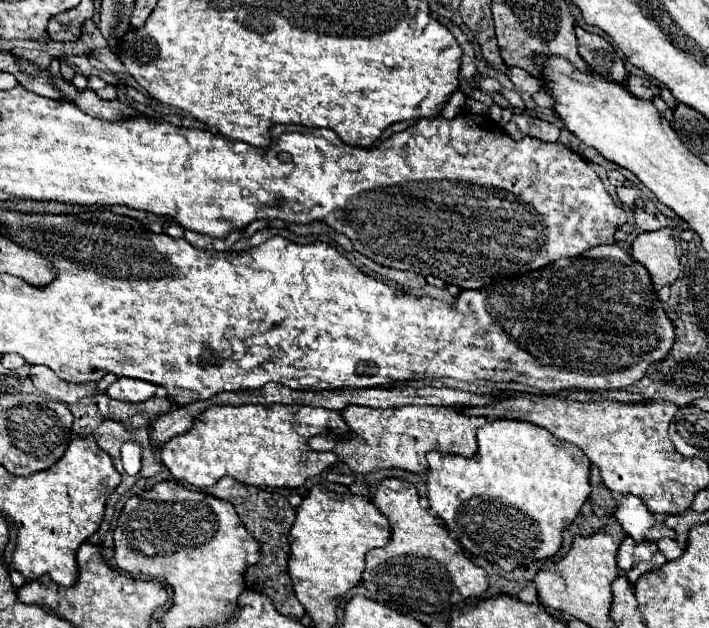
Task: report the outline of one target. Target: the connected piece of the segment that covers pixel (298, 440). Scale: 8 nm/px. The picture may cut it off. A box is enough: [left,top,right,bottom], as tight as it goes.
[161,405,349,489]

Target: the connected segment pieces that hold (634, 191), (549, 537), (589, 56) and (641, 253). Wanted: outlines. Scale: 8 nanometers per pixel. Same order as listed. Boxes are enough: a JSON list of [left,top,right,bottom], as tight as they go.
[[617,187,639,211],[427,419,591,571],[575,27,627,83],[631,229,681,291]]

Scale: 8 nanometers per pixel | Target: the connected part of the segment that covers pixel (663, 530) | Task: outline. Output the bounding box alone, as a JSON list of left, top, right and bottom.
[615,497,675,543]

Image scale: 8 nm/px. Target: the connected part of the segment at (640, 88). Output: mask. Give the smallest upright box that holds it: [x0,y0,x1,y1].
[629,77,661,99]

